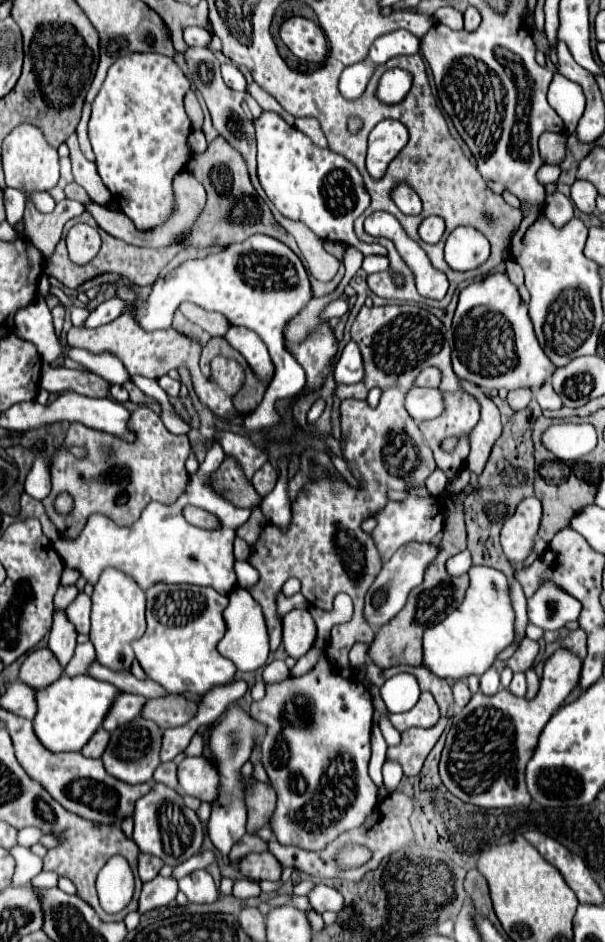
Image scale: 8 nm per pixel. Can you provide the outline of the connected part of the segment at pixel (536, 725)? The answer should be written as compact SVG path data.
M559 648L547 658L541 688L533 700L517 698L509 690L499 690L493 696L485 696L481 692L473 694L469 704L453 718L441 752L439 776L445 788L459 800L479 808L527 806L531 802L523 784L527 760L531 758L531 752L535 752L541 728L577 686L579 674L579 656L567 648Z

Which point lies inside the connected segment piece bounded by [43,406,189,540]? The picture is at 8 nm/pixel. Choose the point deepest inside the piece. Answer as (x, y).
(120, 484)

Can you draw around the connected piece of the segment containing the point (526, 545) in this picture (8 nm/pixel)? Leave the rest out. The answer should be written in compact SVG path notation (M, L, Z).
M535 496L523 498L511 518L501 528L501 546L509 560L523 562L533 548L533 536L537 534L541 520L541 502Z

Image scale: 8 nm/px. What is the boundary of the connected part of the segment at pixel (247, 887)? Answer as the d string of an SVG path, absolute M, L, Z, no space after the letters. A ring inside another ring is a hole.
M247 878L237 880L235 886L233 886L233 896L235 896L235 898L247 900L247 898L255 898L255 896L259 896L259 894L261 894L259 884L253 882L253 880L247 880Z

